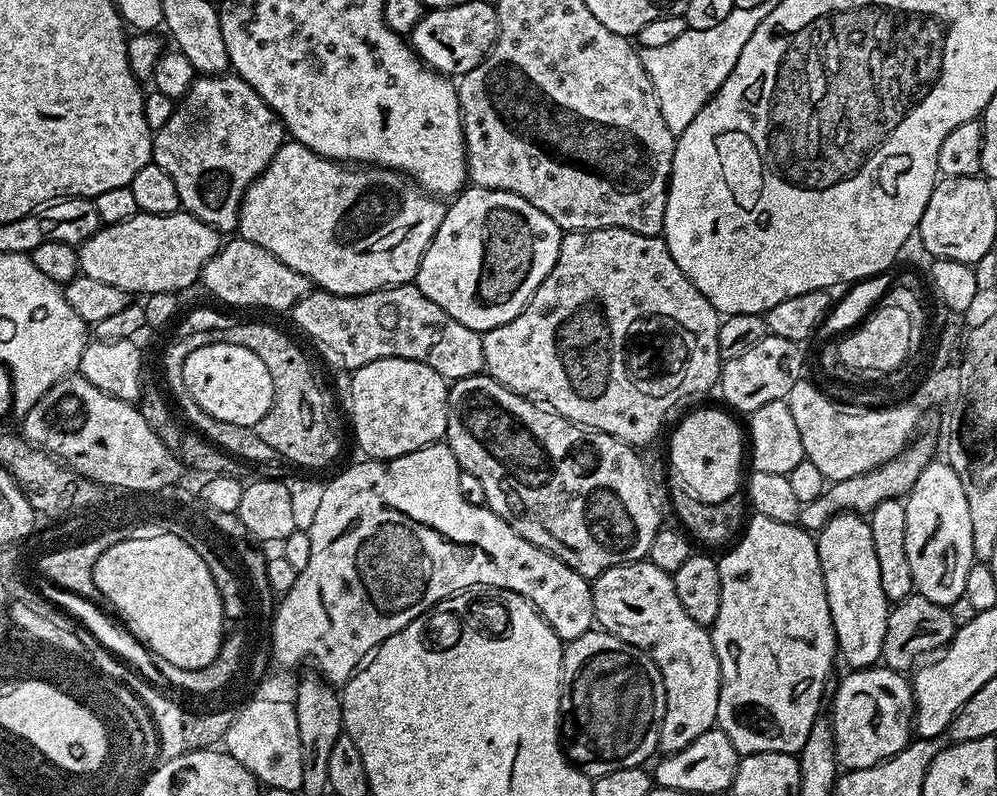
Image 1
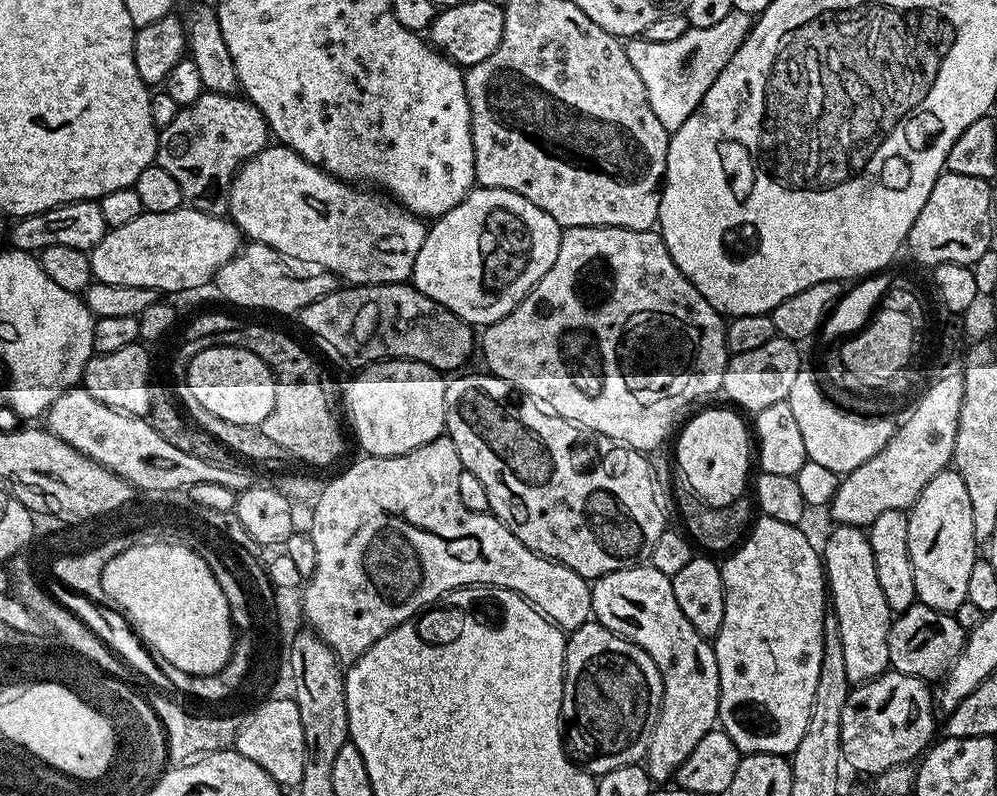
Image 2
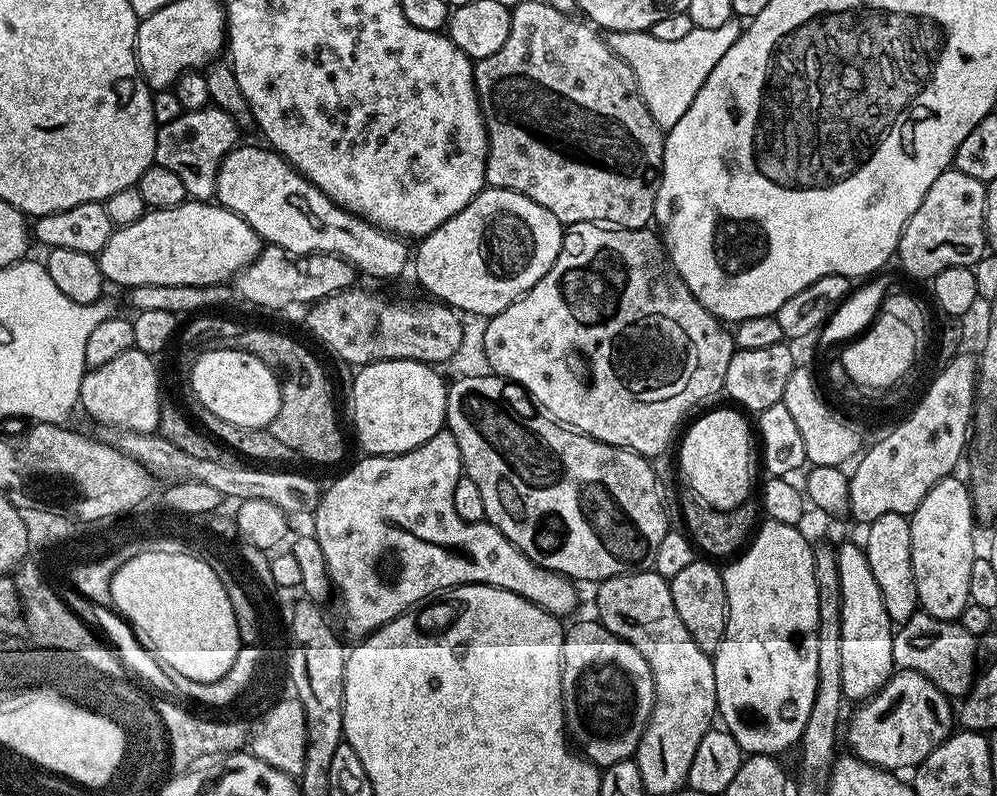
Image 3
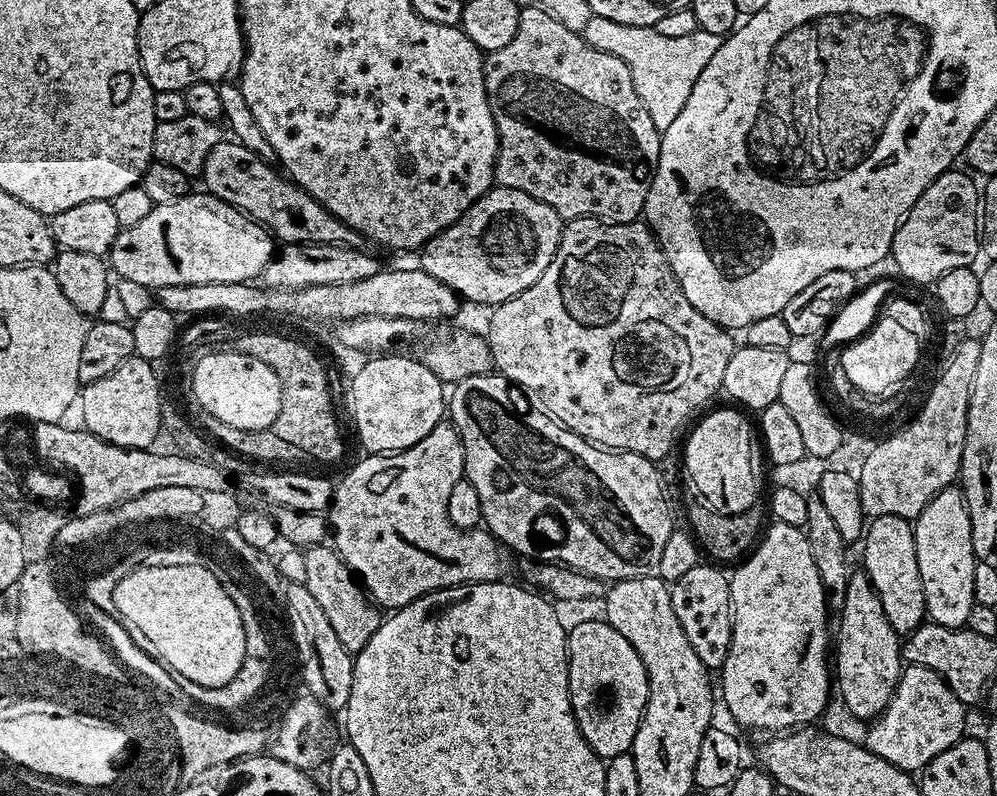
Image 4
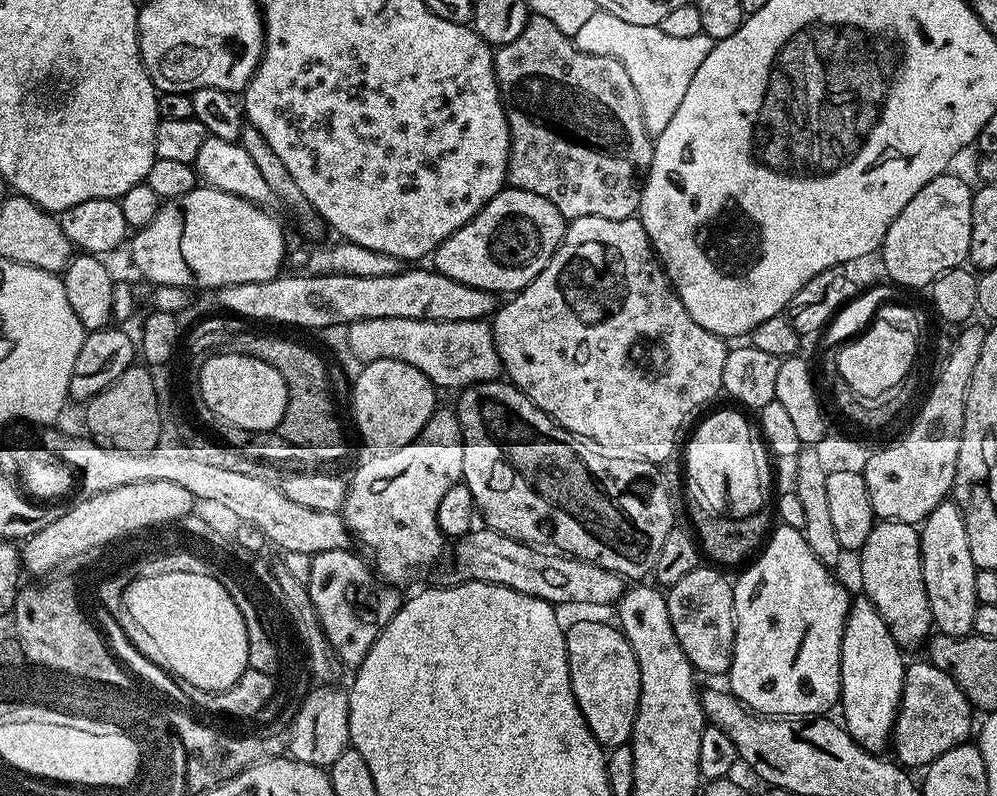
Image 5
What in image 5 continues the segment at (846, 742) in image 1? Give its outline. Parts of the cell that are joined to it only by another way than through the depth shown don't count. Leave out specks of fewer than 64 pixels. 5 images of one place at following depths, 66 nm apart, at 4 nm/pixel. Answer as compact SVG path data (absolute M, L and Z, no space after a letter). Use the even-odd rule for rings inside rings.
M921 662L909 663L904 670L904 689L900 699L900 708L896 712L896 725L892 728L891 751L896 751L895 759L905 769L923 769L937 760L946 750L965 743L973 735L972 716L974 709L966 694L958 690L958 682L950 678L938 666Z

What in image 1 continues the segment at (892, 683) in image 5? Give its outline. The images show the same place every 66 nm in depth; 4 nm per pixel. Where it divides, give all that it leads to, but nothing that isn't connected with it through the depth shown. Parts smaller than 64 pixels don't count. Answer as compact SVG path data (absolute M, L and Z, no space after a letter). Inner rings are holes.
M840 512L824 523L815 542L839 655L849 669L871 668L884 655L890 601L882 594L878 554L874 554L874 534L868 520L855 512Z

